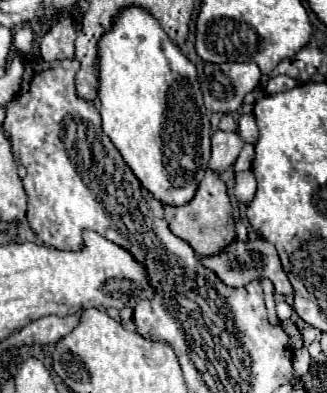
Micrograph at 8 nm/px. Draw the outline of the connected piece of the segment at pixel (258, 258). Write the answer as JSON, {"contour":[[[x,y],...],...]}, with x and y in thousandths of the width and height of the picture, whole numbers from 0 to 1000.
{"contour":[[[758,603],[752,613],[740,608],[716,608],[697,628],[685,628],[673,644],[642,649],[642,654],[612,654],[612,669],[654,690],[679,720],[691,720],[697,730],[746,730],[765,715],[795,715],[795,710],[826,710],[838,725],[838,746],[844,751],[893,751],[893,725],[862,684],[856,654],[844,644],[844,628],[832,618],[820,618],[801,603]]]}

